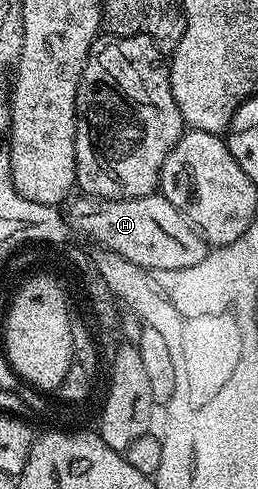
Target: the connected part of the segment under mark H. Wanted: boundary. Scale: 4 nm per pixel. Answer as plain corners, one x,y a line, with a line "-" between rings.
163,195
151,197
135,197
129,201
102,201
99,202
98,210
74,208
72,217
70,213
70,225
73,230
85,233
88,237
94,237
97,241
106,245
113,253
124,257
130,263
138,263
142,267
151,269
181,269
182,267
194,267
194,263
201,261
206,252
206,242
200,236
195,225
183,217

